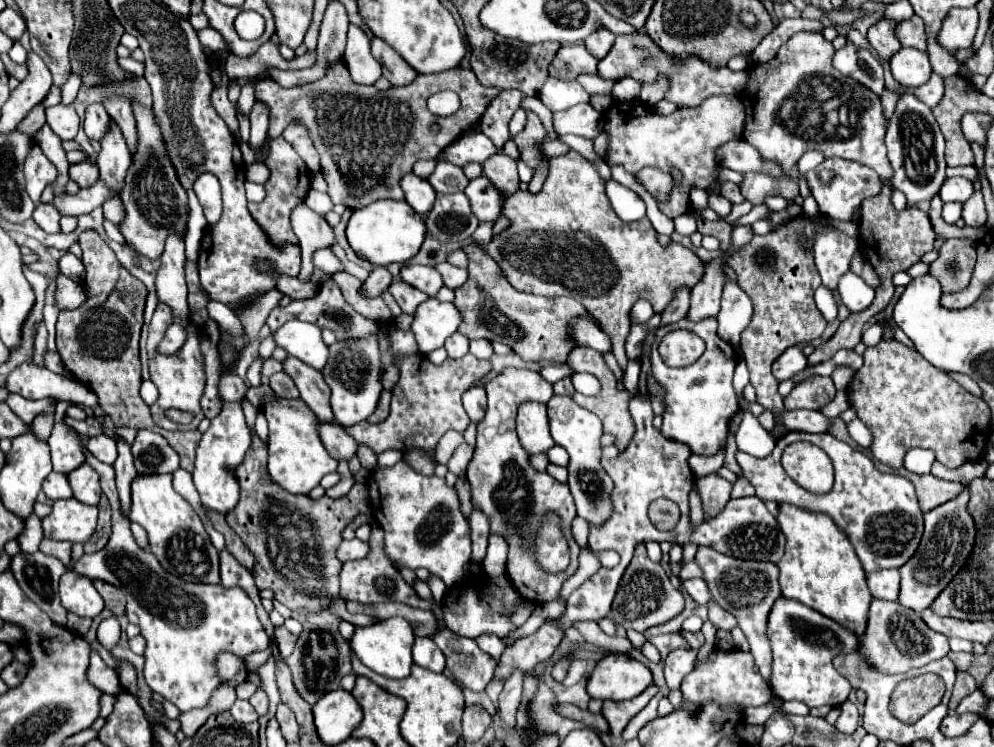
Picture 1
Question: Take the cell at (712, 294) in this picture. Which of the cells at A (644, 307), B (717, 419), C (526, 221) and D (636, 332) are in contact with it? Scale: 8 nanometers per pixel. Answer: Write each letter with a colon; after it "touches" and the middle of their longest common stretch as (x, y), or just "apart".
A: apart
B: touches (699, 320)
C: touches (702, 275)
D: apart

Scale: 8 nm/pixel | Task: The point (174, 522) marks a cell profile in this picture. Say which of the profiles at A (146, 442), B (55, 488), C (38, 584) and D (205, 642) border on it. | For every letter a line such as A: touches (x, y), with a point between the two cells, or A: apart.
A: touches (155, 474)
B: apart
C: apart
D: touches (171, 572)

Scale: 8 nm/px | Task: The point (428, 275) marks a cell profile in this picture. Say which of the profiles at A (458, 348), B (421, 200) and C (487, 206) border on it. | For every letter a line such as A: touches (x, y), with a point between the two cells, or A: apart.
A: apart
B: apart
C: apart

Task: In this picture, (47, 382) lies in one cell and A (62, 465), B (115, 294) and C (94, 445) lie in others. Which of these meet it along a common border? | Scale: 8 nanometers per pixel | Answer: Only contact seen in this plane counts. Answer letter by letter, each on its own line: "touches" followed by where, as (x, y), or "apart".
A: touches (68, 401)
B: touches (88, 388)
C: apart

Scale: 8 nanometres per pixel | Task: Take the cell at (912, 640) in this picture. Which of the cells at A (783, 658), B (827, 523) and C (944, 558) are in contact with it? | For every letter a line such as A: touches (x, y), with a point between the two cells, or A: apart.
A: touches (858, 642)
B: touches (866, 617)
C: touches (908, 608)

